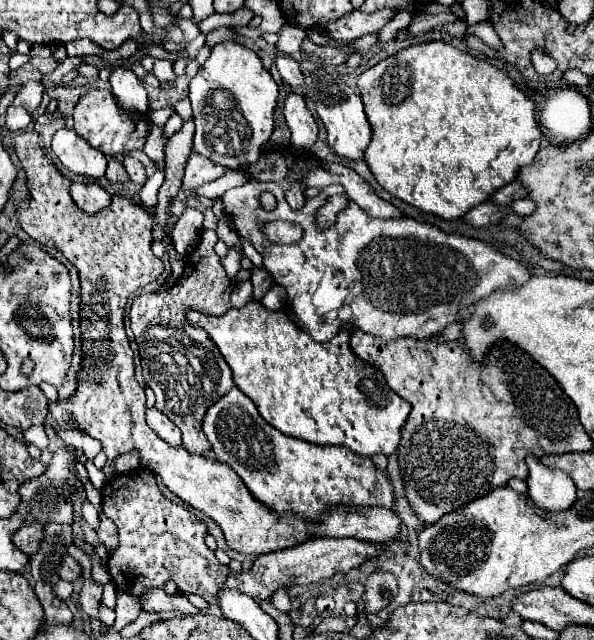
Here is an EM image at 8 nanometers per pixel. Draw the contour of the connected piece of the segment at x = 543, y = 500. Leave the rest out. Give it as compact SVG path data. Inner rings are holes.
M527 456L529 466L529 498L535 502L537 508L545 512L563 512L569 510L575 502L575 484L569 474L559 468L547 468L539 464L535 456Z

